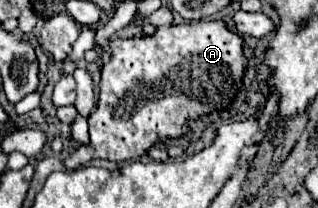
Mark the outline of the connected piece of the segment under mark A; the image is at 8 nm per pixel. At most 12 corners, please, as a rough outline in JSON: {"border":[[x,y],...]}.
{"border":[[225,22],[111,40],[89,144],[137,160],[227,108],[243,38]]}

